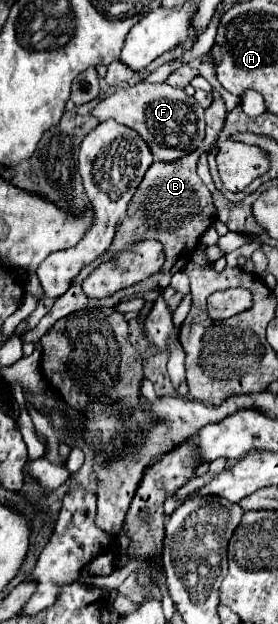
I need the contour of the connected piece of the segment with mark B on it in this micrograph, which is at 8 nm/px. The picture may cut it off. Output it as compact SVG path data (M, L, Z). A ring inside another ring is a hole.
M212 89L212 105L206 109L206 137L202 141L202 145L192 153L192 155L186 155L184 159L178 159L174 163L162 163L162 161L154 161L150 165L150 169L146 171L142 183L138 185L138 191L134 193L130 205L128 205L128 211L126 211L126 217L120 221L118 229L116 229L116 237L112 241L112 249L110 251L118 251L120 247L128 247L130 241L142 241L142 239L156 239L162 243L164 247L164 253L166 253L166 259L164 259L164 265L162 269L132 285L132 287L126 287L118 293L114 293L112 297L104 297L104 299L88 299L84 293L82 293L82 281L104 261L104 257L108 257L110 251L106 251L102 257L98 257L98 261L86 265L82 269L82 273L72 281L70 289L60 297L56 299L56 303L52 305L50 313L42 317L42 321L32 329L28 331L26 335L22 335L22 341L24 343L38 343L48 331L50 331L50 325L54 325L54 321L74 313L76 309L90 309L90 307L114 307L118 301L122 301L124 297L132 297L134 293L142 293L142 291L162 291L168 287L170 283L170 277L176 273L176 271L182 271L182 267L190 261L190 255L192 251L196 249L198 241L200 241L200 235L216 221L216 207L212 203L212 193L210 189L202 183L202 179L198 177L196 173L196 165L198 165L198 159L202 157L202 153L206 153L206 149L212 149L222 127L224 127L224 119L226 119L226 105L224 105L224 99L222 95Z

